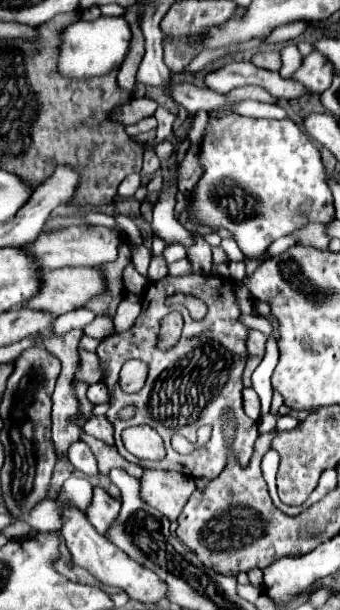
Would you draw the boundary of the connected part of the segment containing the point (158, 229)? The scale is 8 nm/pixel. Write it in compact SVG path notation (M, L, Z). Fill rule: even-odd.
M167 181L157 205L153 207L153 219L151 219L151 231L155 237L161 237L165 243L191 247L195 243L193 233L189 233L173 215L175 207L175 193L173 193L173 181Z

